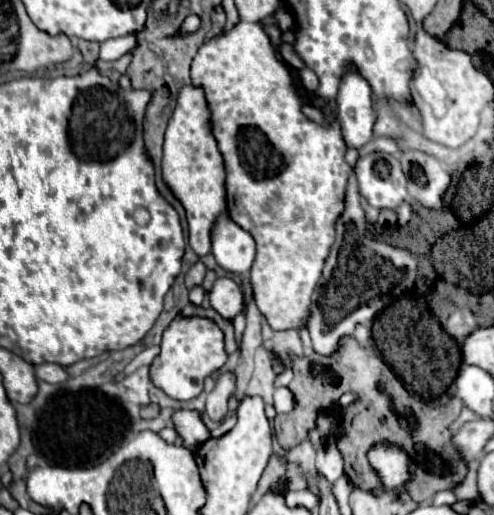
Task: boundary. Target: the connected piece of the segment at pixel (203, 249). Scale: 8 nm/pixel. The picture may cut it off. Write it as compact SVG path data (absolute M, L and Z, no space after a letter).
M187 85L179 93L175 113L169 121L163 145L163 179L183 203L189 223L189 245L199 255L205 257L211 253L211 229L227 211L225 205L225 169L223 157L219 153L217 141L209 125L209 109L201 87Z

